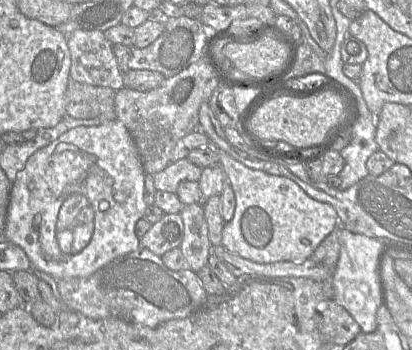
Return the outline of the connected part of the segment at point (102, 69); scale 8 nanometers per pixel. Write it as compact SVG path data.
M75 30L67 36L71 56L70 78L117 91L124 88L113 44L99 30Z

